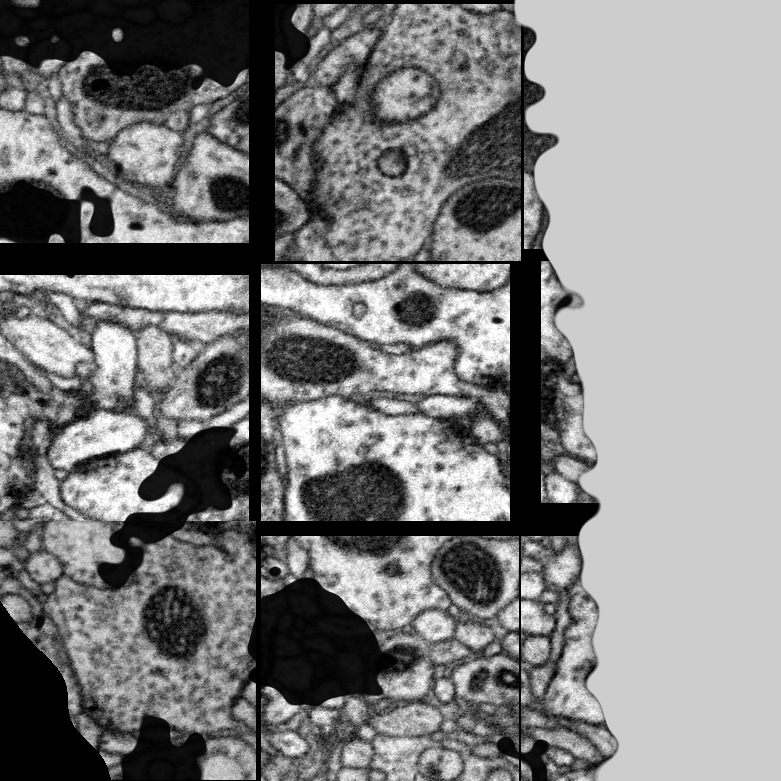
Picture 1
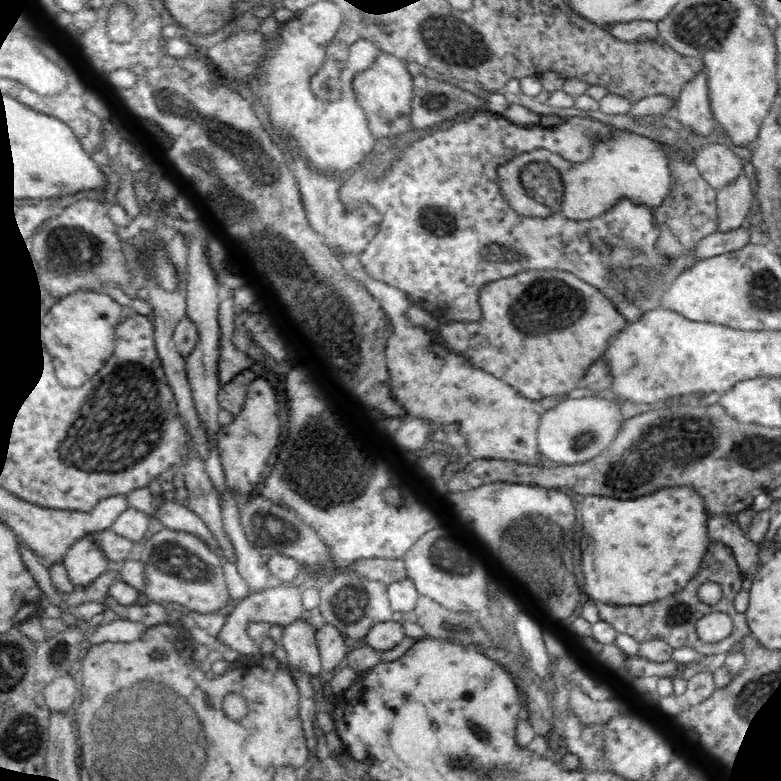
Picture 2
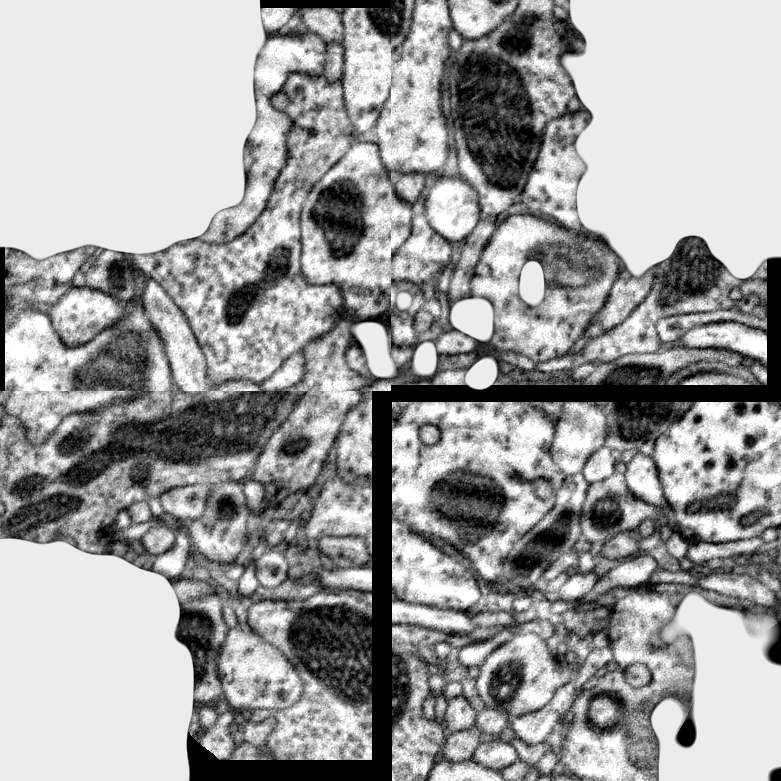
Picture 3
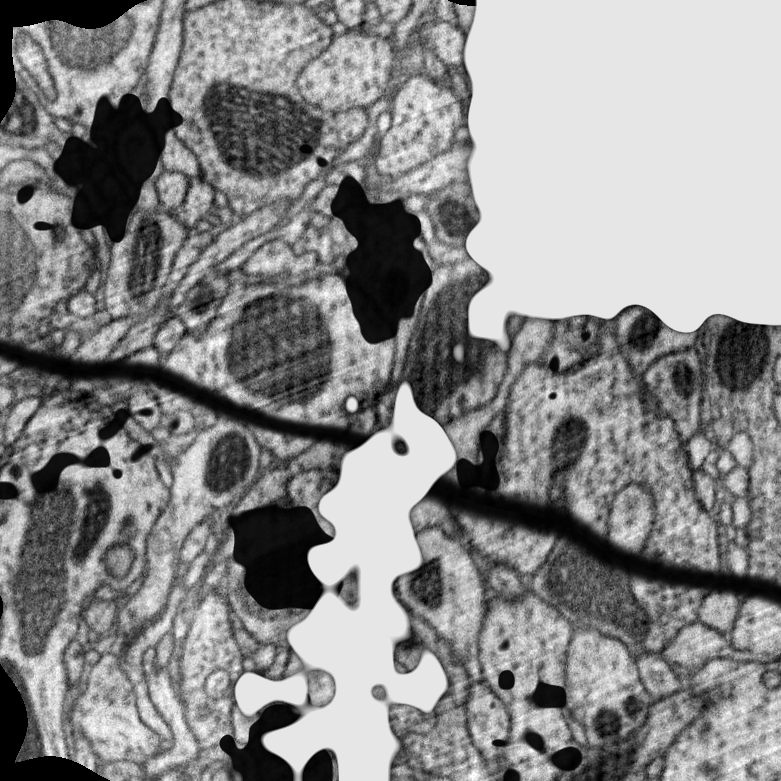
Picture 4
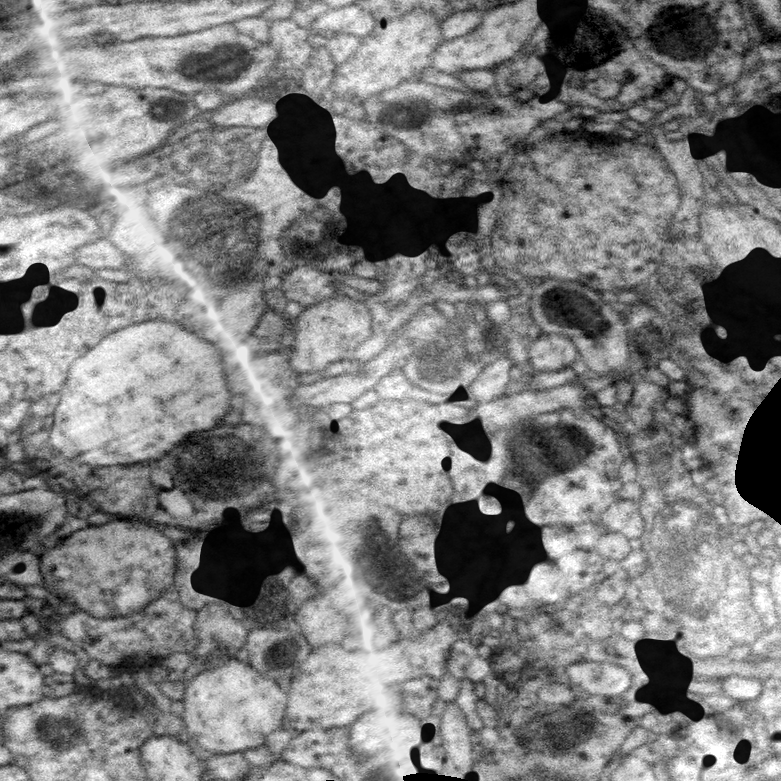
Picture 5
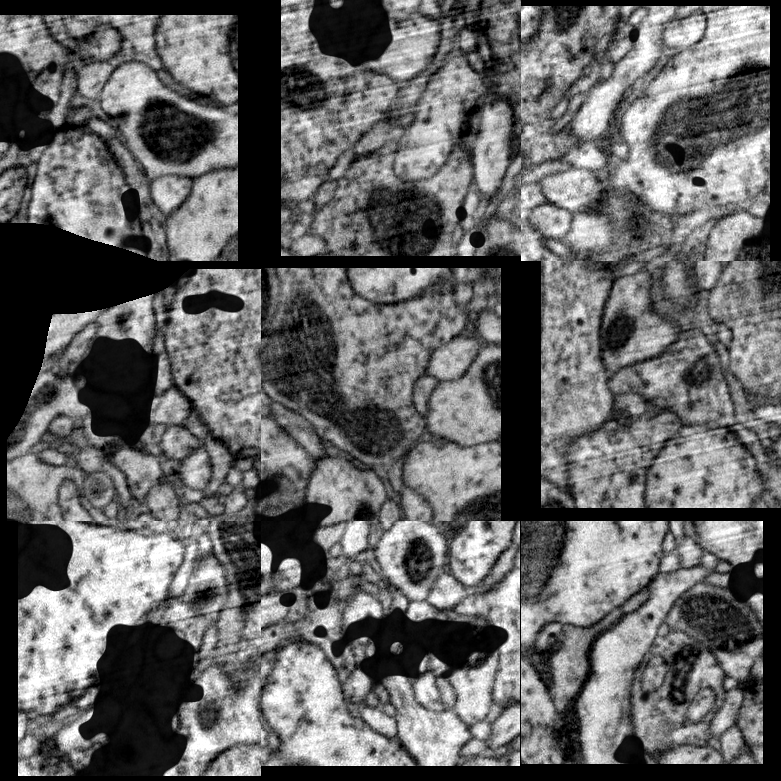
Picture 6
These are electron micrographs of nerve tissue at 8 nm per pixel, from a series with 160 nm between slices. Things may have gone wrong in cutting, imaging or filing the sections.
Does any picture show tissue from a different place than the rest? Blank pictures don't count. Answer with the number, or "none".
5

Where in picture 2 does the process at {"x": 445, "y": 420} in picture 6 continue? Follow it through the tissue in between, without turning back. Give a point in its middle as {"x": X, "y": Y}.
{"x": 718, "y": 22}

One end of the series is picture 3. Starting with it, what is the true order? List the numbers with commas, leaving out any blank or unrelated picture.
3, 2, 4, 1, 6

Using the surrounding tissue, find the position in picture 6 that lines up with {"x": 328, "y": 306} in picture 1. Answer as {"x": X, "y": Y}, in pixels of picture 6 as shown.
{"x": 248, "y": 635}

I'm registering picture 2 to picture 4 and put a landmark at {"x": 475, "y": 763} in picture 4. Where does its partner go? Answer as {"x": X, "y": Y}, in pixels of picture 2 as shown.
{"x": 771, "y": 431}

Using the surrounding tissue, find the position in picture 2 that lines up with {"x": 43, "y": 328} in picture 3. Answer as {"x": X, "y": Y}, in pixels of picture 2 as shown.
{"x": 360, "y": 37}

